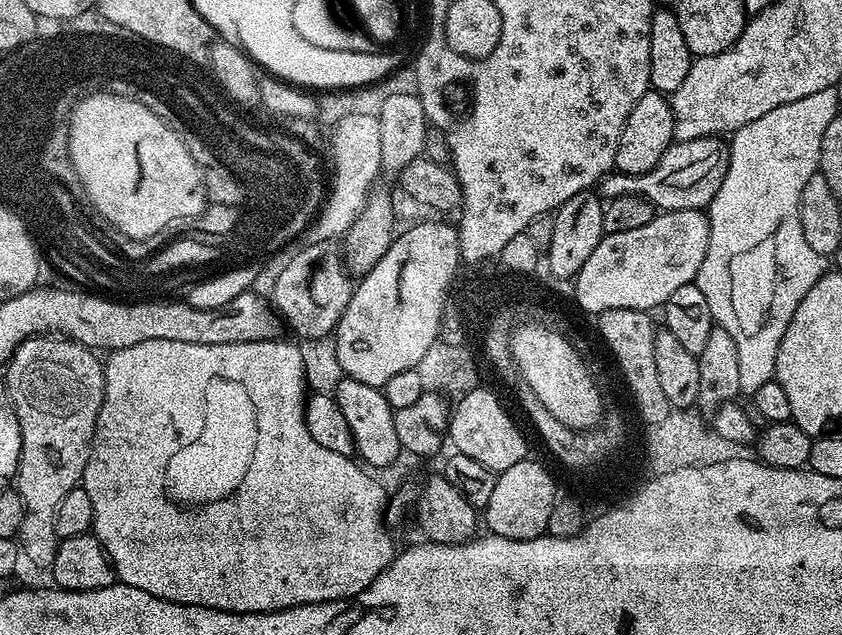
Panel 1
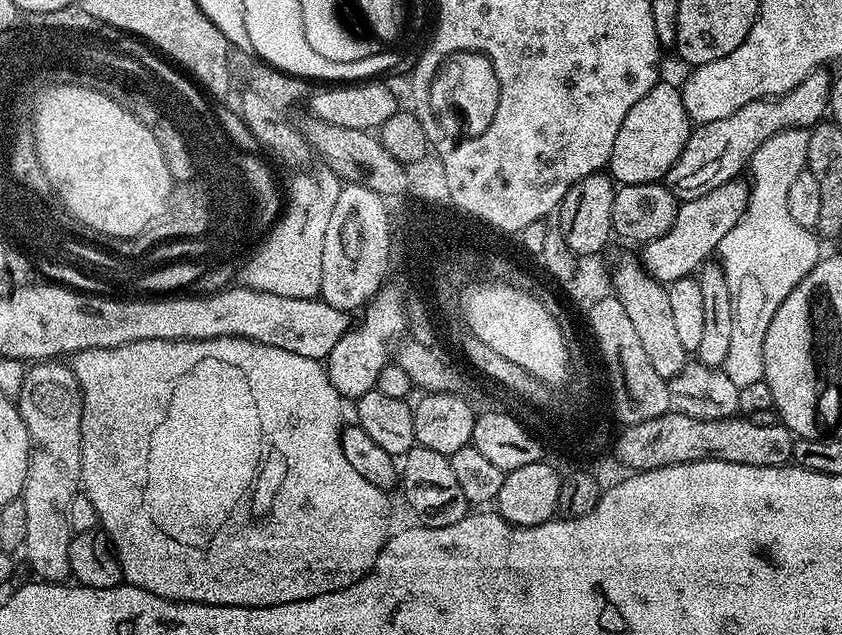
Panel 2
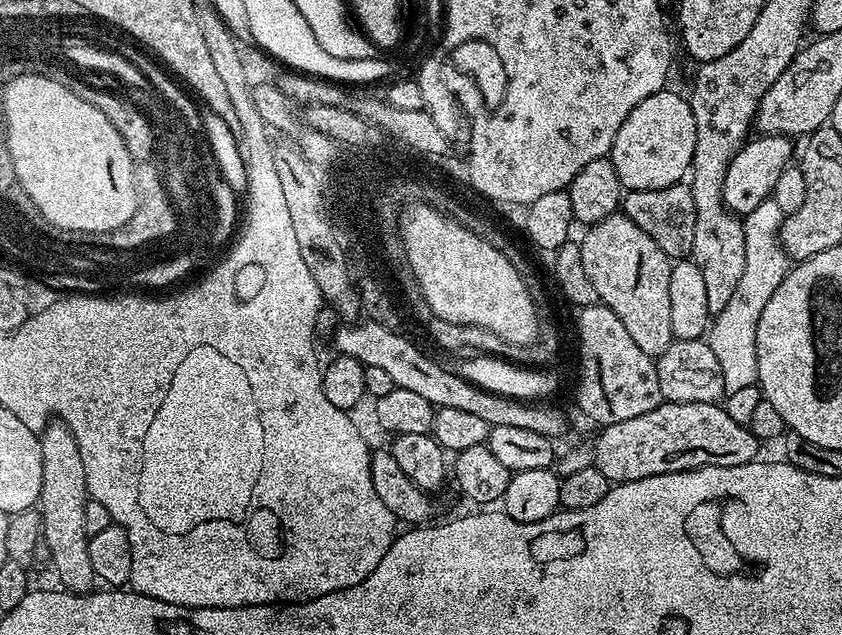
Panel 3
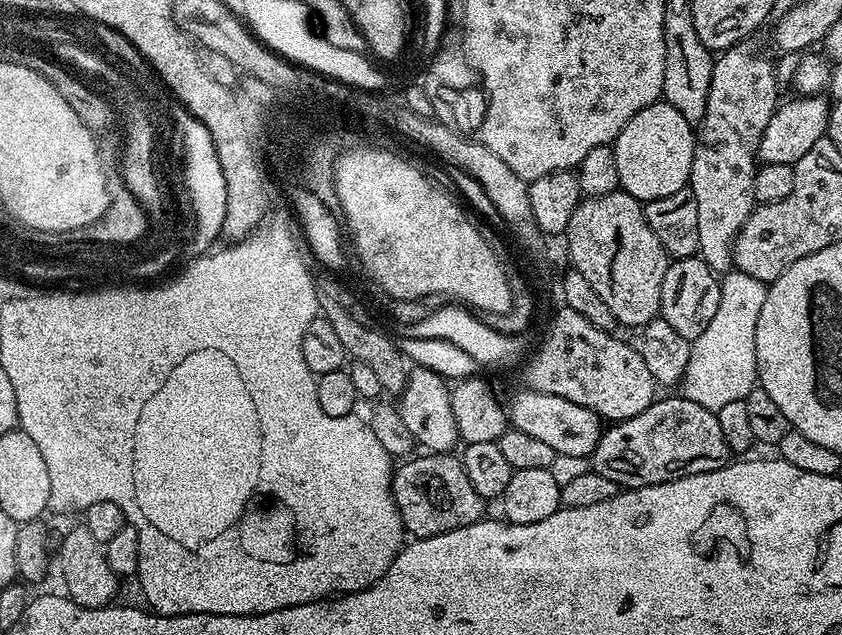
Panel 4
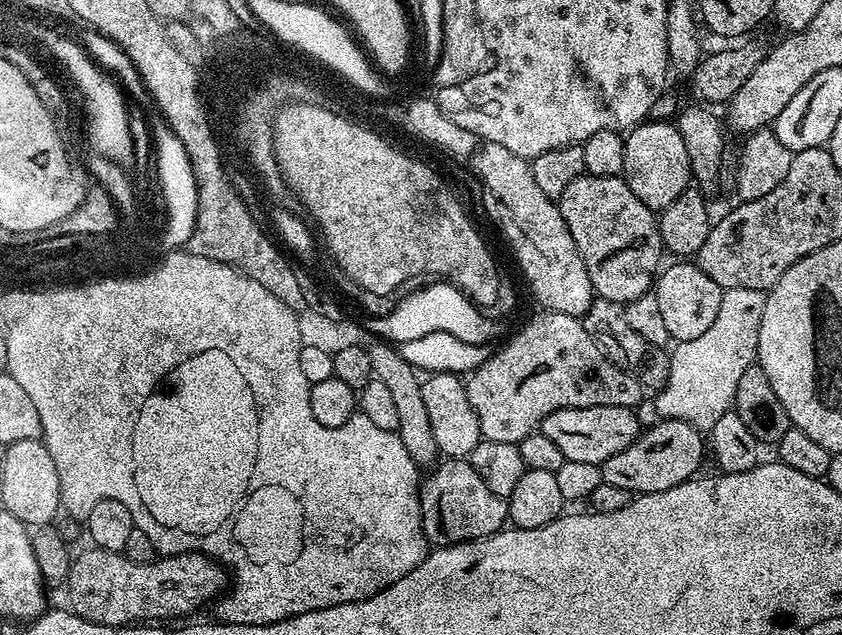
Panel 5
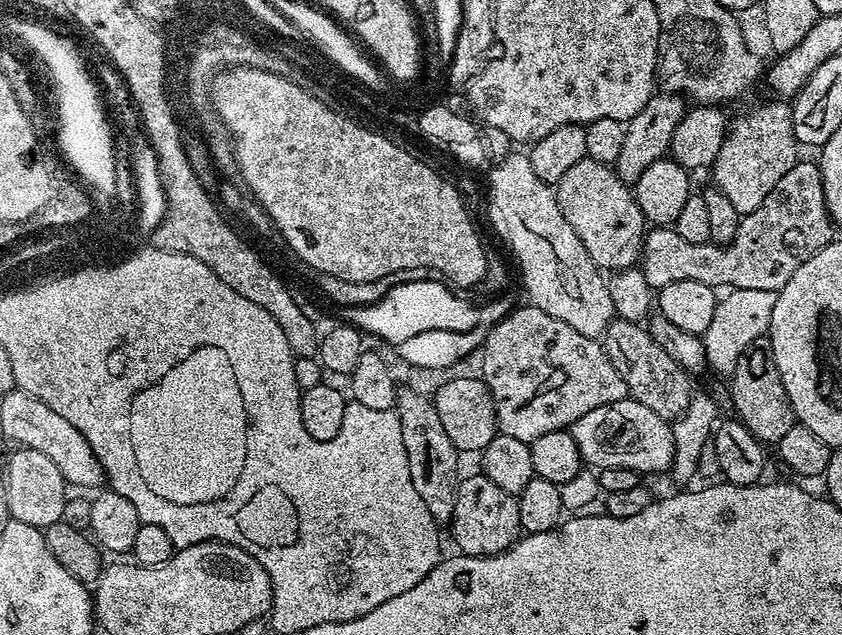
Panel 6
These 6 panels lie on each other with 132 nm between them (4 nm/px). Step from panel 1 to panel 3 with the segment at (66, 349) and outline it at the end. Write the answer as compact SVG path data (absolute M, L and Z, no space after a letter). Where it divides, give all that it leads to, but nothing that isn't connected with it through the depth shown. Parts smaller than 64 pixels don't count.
M49 422L44 425L39 433L42 446L42 490L38 501L38 511L42 521L42 544L52 555L52 564L60 575L60 580L69 592L87 594L93 591L97 583L94 566L90 566L88 553L88 537L84 535L84 515L86 502L89 500L88 487L86 486L86 466L82 466L82 454L78 454L78 444L70 434L68 427L62 422Z

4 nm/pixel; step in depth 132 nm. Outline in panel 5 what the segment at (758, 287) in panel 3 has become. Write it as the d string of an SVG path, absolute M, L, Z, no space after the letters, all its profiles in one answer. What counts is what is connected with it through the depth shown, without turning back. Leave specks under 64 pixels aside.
M729 288L722 294L722 306L706 334L679 341L668 357L670 374L664 387L655 393L656 416L665 420L681 420L701 430L710 430L722 414L736 402L736 391L742 373L758 357L758 330L762 326L762 310L766 295L758 290Z

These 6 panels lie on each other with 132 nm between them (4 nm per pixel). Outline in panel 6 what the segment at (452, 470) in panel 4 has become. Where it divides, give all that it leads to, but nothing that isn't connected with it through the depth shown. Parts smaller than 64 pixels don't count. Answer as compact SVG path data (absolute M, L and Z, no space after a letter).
M483 474L468 476L456 485L454 510L450 521L452 540L466 556L493 556L505 552L522 535L518 518L518 502L513 493L494 486Z

